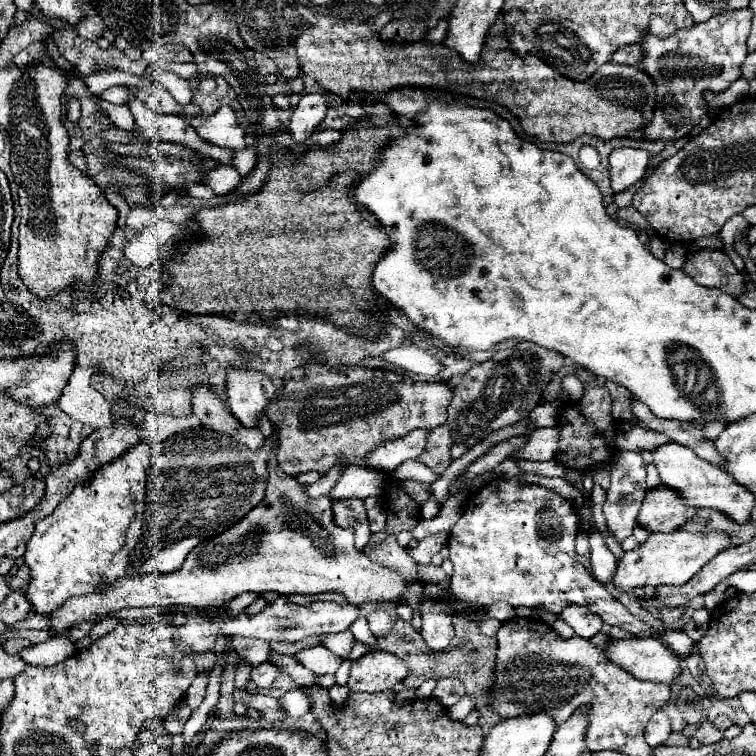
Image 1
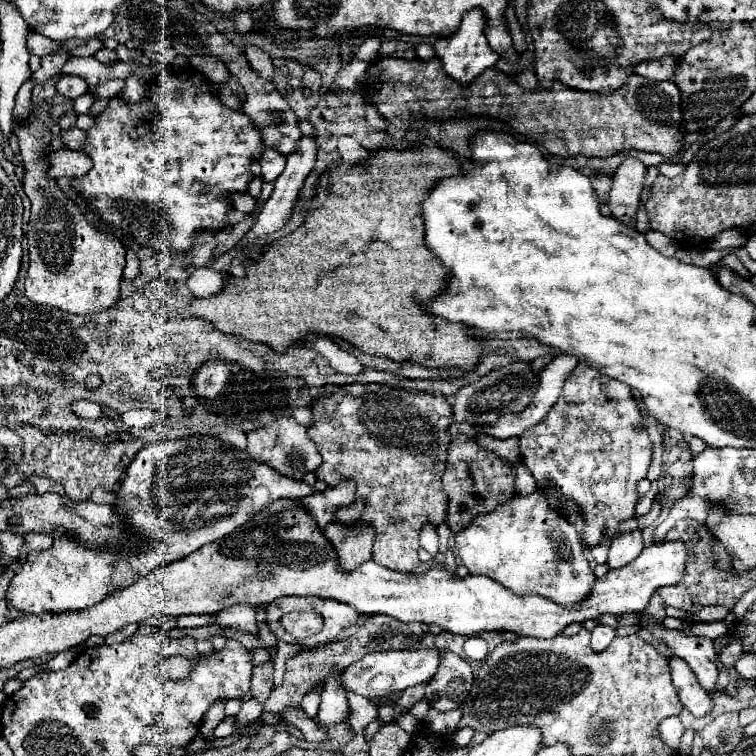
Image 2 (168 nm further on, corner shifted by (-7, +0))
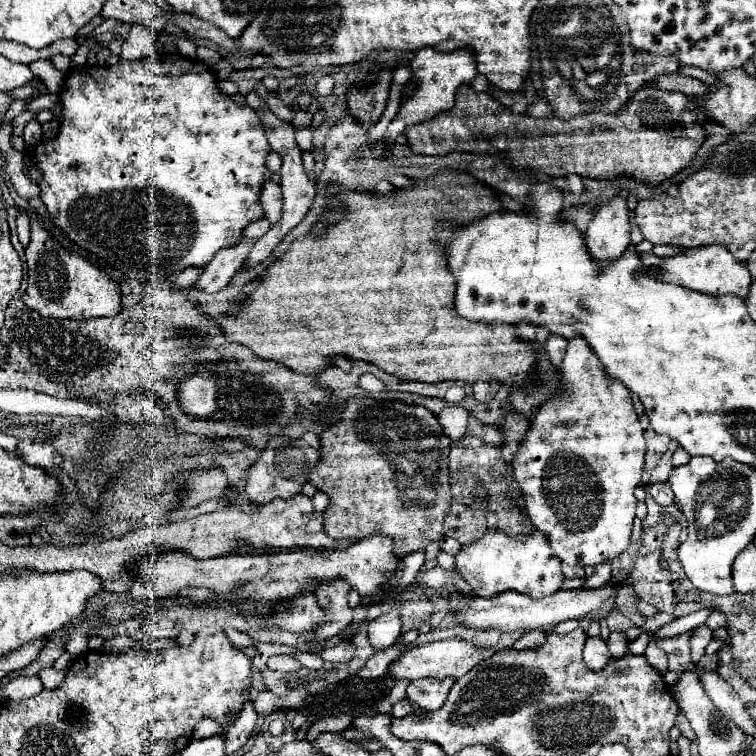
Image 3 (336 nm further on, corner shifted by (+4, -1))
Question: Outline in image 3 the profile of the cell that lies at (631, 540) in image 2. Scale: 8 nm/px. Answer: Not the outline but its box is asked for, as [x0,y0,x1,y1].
[582,562,612,588]

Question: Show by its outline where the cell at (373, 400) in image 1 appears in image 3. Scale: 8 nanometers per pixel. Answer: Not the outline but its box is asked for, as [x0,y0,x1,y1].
[310,398,452,558]

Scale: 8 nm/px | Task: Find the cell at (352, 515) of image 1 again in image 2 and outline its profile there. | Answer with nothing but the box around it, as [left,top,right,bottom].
[325,521,375,569]

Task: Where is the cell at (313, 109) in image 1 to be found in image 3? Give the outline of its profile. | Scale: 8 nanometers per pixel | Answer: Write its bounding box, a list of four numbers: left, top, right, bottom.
[192,238,254,294]

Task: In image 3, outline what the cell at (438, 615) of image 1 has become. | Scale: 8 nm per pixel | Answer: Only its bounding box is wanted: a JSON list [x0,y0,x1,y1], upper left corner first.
[406,678,452,710]

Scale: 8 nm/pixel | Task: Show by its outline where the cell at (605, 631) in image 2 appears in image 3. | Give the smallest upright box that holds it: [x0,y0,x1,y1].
[584,638,610,670]

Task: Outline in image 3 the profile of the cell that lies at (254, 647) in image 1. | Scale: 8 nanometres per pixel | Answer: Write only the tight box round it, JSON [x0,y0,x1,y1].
[267,656,302,672]

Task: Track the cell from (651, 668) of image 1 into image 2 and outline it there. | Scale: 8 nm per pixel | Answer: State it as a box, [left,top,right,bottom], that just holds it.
[667,657,711,717]

